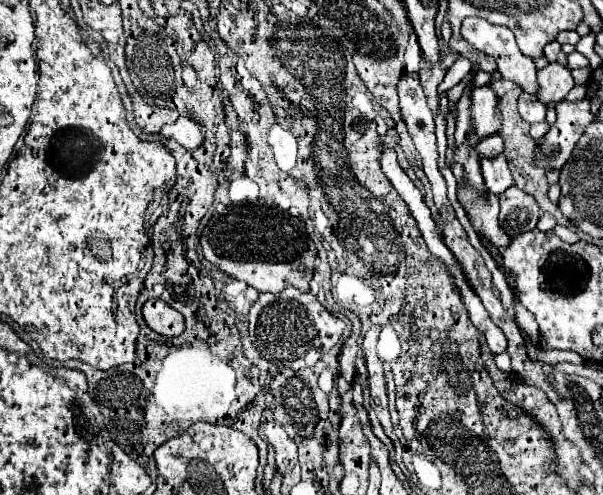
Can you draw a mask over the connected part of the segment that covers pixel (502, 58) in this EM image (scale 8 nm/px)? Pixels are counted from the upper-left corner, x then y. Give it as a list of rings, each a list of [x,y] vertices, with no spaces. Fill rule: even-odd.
[[[467,17],[463,21],[463,27],[461,27],[461,35],[467,43],[471,43],[475,49],[491,55],[497,59],[497,65],[499,65],[499,73],[509,79],[509,81],[515,81],[517,85],[521,85],[521,89],[529,95],[537,95],[537,69],[535,69],[535,63],[533,59],[527,59],[527,55],[523,55],[515,43],[515,35],[507,29],[507,27],[499,27],[499,25],[491,25],[487,23],[485,19],[481,17]]]

